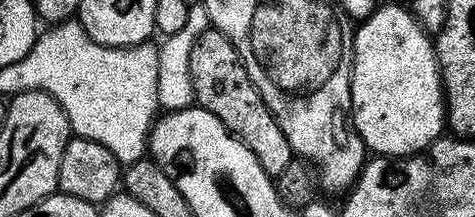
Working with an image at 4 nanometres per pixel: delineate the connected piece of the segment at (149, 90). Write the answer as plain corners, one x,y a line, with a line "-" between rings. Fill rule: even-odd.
79,22
71,32
75,34
73,38
75,38
75,44
79,42
79,46
77,46
77,56
71,56
71,60
65,64
65,66
67,66
67,98
65,98
65,100
67,100
67,106
61,106
61,108
66,112
72,131
76,133
76,135
107,146
107,150
111,150
111,154
115,154
115,158
120,160
122,165
128,166
134,164
134,162
142,159
142,157
146,155
149,146
149,133
152,132
153,125
159,116
157,100
157,83
159,82
158,45
156,43
153,44
153,42
146,42
144,44
136,44
134,48
108,48
102,44
97,44
86,34
85,30
79,30
-
125,88
127,88
127,124
121,124
121,114
123,114
123,104
121,104
121,100
125,100

